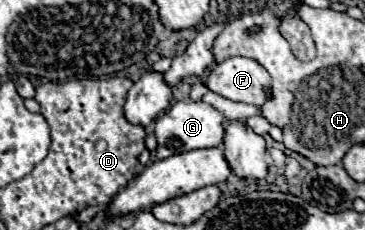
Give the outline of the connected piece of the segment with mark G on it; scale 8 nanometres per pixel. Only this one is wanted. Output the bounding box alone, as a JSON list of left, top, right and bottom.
[155,101,223,159]

